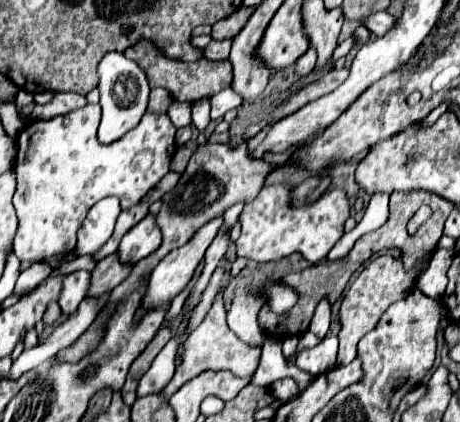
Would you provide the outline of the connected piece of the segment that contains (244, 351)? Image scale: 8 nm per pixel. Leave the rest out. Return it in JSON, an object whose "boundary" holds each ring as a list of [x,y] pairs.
{"boundary":[[[218,294],[214,308],[210,308],[206,320],[186,338],[184,342],[184,350],[180,354],[180,364],[176,366],[176,372],[172,376],[172,380],[164,386],[164,390],[160,392],[162,398],[170,398],[184,382],[192,380],[196,374],[204,372],[204,370],[230,370],[232,374],[246,378],[252,376],[260,364],[260,354],[262,354],[262,346],[248,346],[244,342],[240,342],[236,338],[236,334],[228,328],[226,324],[226,310],[222,304],[222,294]]]}

